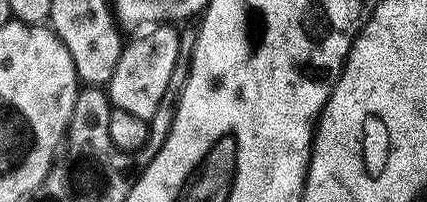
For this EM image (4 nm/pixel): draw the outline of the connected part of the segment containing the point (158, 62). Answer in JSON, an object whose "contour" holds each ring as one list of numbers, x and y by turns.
{"contour":[[157,24,152,27,150,34,145,34,142,38,137,38,134,42,129,41,122,49,119,64,115,66,115,72,107,84,107,93,110,103,116,109,123,112,131,112,131,116,139,116,146,120,153,120,157,114,157,109,163,106,163,94,167,92,167,84,170,83,171,70,175,66,176,57,183,47,183,41,169,24]]}

